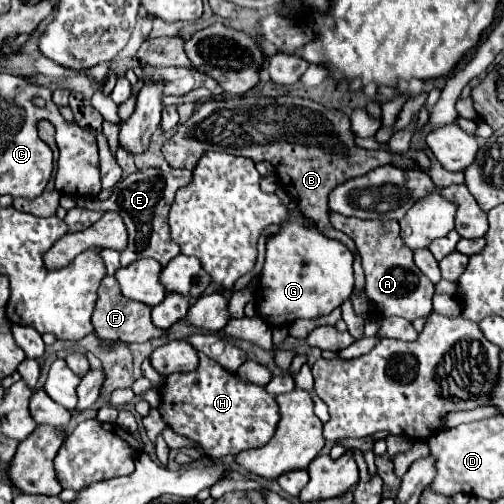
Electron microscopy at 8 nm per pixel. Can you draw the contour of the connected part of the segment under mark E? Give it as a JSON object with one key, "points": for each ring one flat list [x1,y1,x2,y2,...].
{"points":[[140,169,120,179,106,201,100,201,98,197,78,197,76,205,92,211,102,211,102,213,116,211,124,219,124,225,128,229,128,245,120,253,120,261,124,267,144,257,152,257,160,265,166,265,170,259,174,259,180,253,180,249,174,245,174,241,168,235,168,225,166,225,168,209,170,209,170,203,174,201,176,189,180,189,182,185,188,185,190,177,192,177,192,171,188,169,170,169,170,171]]}

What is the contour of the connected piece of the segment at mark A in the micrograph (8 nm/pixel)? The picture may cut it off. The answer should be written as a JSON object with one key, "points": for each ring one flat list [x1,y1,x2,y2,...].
{"points":[[332,211,330,223,334,229,344,231,348,237,354,239,366,273,366,297,380,307,384,317,398,315,408,321,414,321,418,317,426,317,432,313,434,283,414,265,412,251,404,245,400,237,398,221,364,221,358,217,346,217]]}

